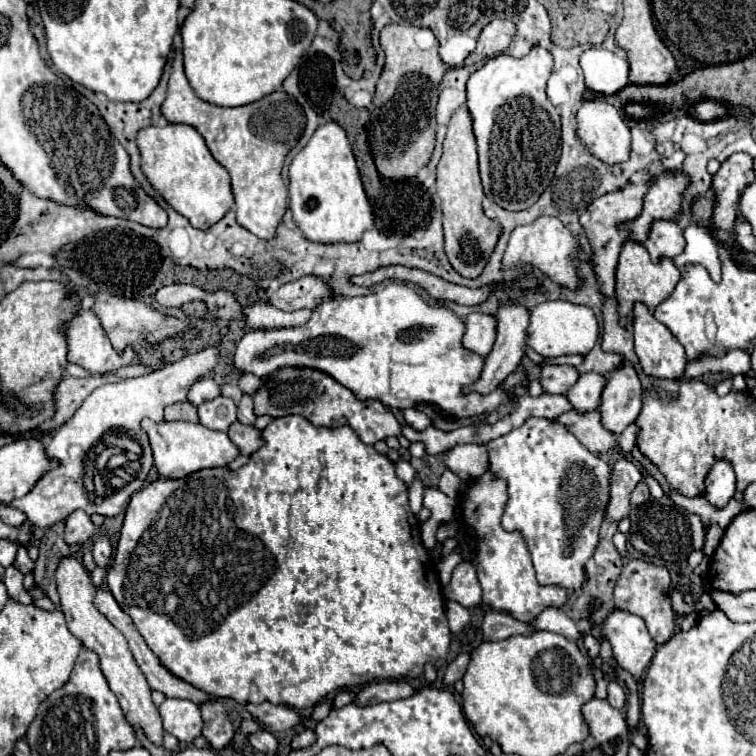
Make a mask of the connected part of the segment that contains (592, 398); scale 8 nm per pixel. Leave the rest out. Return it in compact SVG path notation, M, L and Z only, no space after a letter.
M584 373L566 395L576 411L594 411L600 405L600 395L604 387L606 377L602 373Z

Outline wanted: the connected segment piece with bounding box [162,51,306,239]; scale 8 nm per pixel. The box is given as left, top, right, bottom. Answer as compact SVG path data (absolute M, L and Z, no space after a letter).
M176 51L168 81L168 95L162 103L162 115L168 123L192 125L204 137L214 159L232 177L236 221L256 237L272 239L288 207L288 189L280 175L282 165L306 127L306 115L298 101L280 89L242 107L218 107L206 103L192 91L184 75L182 51Z

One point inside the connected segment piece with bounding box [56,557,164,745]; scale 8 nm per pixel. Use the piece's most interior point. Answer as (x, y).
(76, 591)

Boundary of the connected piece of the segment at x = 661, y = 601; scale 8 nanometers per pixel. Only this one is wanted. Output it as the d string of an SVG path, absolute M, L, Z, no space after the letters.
M648 559L628 561L628 565L622 569L622 573L614 585L614 607L642 617L648 627L650 637L658 645L666 643L674 633L674 621L676 621L676 613L672 611L672 603L670 603L670 573L668 573L668 569L654 565Z

